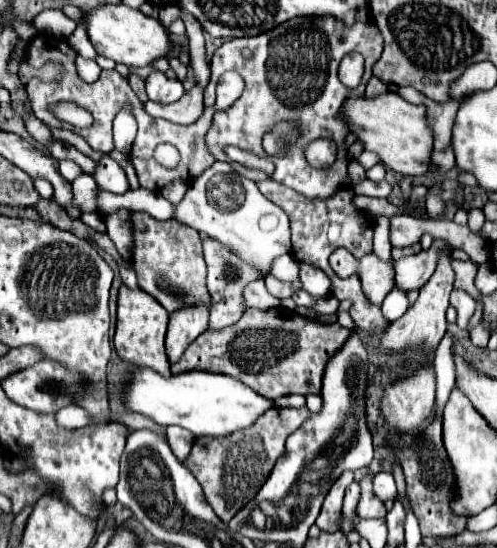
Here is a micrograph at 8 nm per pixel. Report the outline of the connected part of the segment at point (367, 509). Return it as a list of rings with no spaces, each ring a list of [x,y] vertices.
[[[370,473],[370,475],[364,475],[360,481],[362,495],[360,495],[360,503],[356,509],[358,517],[384,517],[386,515],[384,503],[372,491],[372,479],[374,479],[374,475]]]

